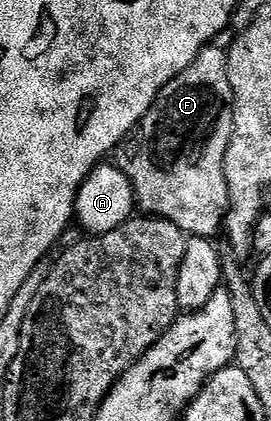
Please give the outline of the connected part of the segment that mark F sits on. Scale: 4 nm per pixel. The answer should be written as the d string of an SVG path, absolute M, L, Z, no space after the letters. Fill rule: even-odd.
M206 45L204 49L195 57L195 61L191 61L191 65L187 65L185 69L168 83L159 94L157 99L151 105L151 109L137 124L135 130L126 138L125 142L121 144L119 150L116 152L117 159L115 158L116 166L121 168L121 171L131 181L133 186L133 198L136 206L141 207L146 216L156 217L159 219L166 219L175 225L179 225L179 229L184 231L186 236L196 237L199 239L213 239L216 236L216 231L220 232L225 226L225 215L229 212L229 190L227 189L227 181L224 174L217 173L212 175L201 162L205 159L205 146L209 143L209 134L213 131L213 126L217 123L217 118L221 115L221 110L226 110L227 104L230 102L233 90L231 89L231 81L229 80L229 56L224 46L217 47L218 45Z

